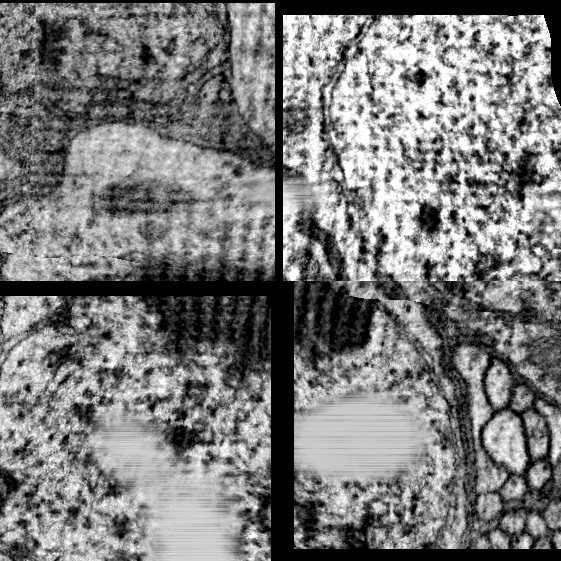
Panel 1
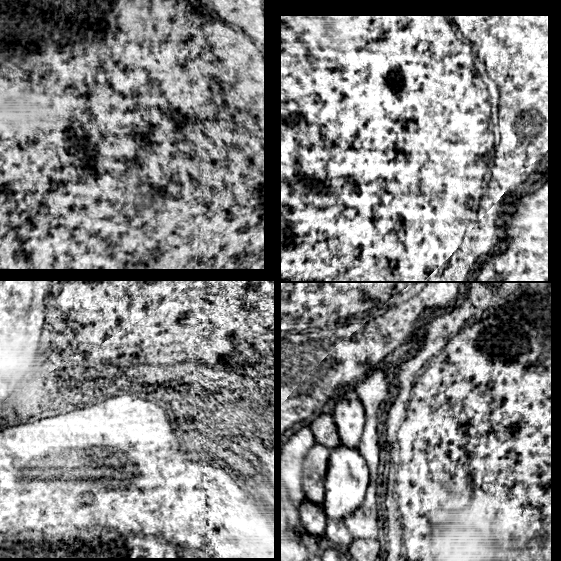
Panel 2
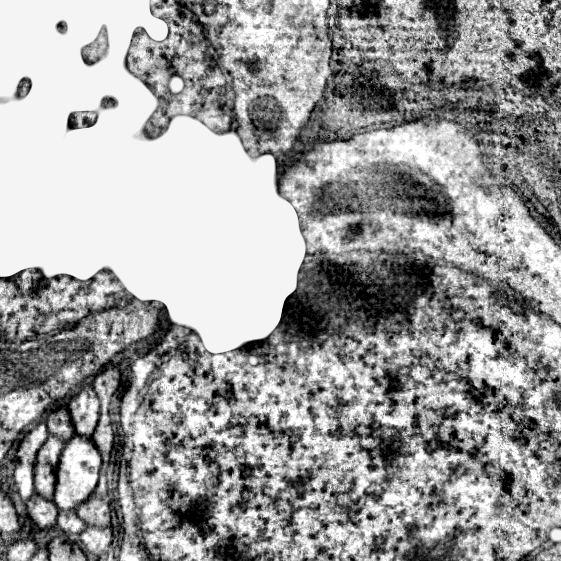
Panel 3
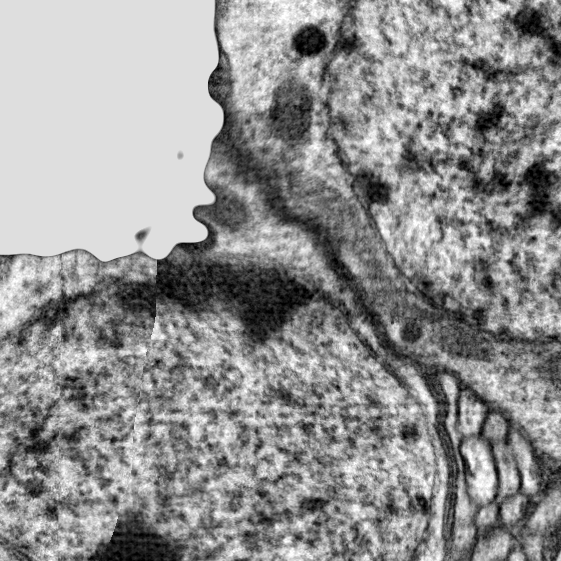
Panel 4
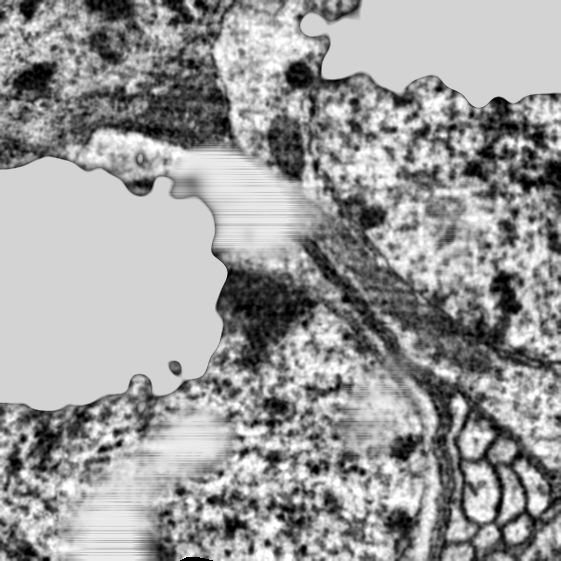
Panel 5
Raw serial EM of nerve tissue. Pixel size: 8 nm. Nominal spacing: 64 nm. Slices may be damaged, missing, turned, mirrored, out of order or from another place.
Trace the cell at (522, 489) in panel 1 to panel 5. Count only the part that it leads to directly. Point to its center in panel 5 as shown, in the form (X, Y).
(490, 535)

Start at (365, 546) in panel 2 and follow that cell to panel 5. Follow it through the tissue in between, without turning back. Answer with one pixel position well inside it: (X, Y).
(456, 558)

